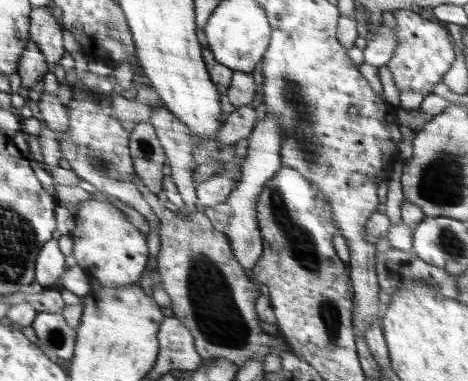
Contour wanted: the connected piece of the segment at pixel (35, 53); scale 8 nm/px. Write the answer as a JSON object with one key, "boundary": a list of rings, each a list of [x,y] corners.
{"boundary":[[[30,39],[19,69],[23,94],[32,92],[32,87],[38,85],[50,72],[46,53],[33,39]]]}

